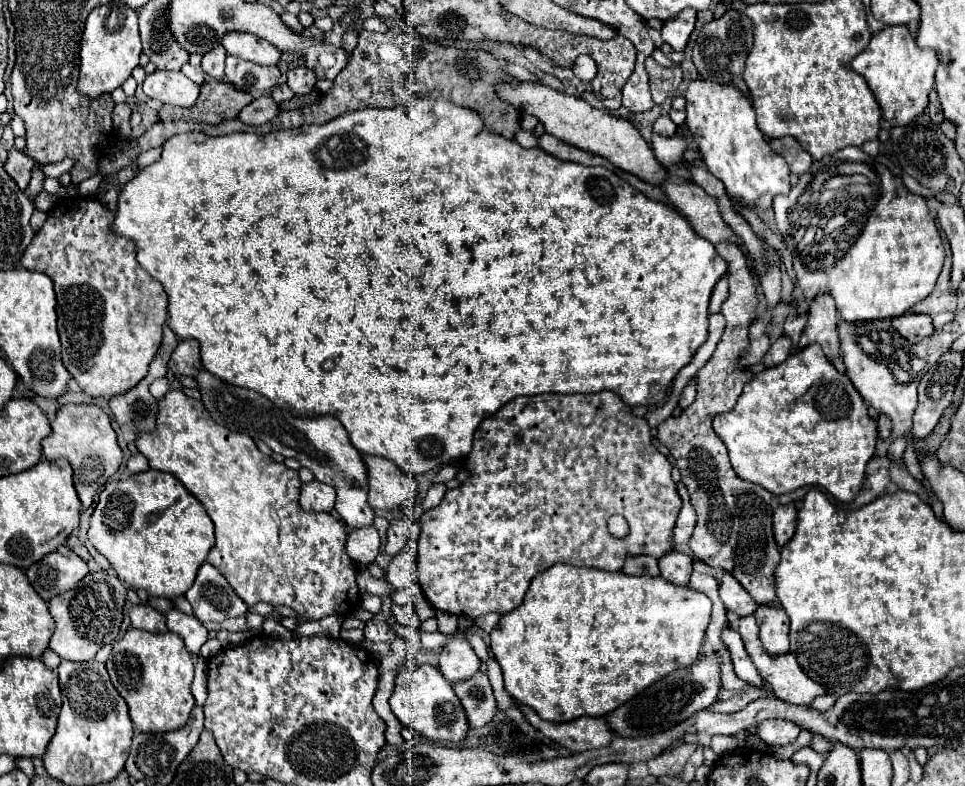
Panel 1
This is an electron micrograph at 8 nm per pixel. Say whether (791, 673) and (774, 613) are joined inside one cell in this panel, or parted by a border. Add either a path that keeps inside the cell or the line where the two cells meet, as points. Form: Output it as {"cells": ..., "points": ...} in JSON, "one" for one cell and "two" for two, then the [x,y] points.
{"cells":"two","points":[[754,614],[756,623],[759,627],[759,638],[762,640],[763,646],[766,648],[766,651],[768,651],[770,655],[783,655],[790,652]]}

